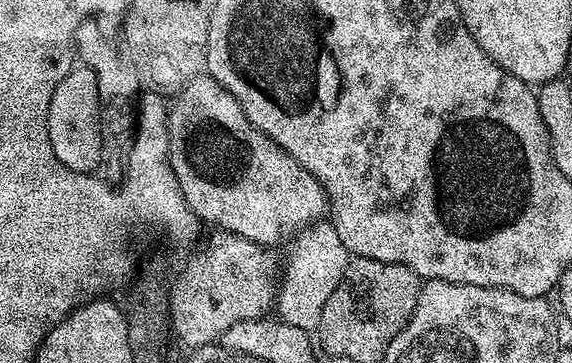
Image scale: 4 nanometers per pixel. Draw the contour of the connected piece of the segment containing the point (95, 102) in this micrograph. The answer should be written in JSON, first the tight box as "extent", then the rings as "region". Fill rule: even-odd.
{"extent":[48,67,123,174],"region":[[[75,67],[61,80],[60,86],[56,87],[52,102],[49,104],[48,133],[52,149],[56,157],[69,170],[77,173],[91,174],[95,172],[94,169],[103,165],[104,158],[110,151],[110,135],[117,134],[117,129],[120,127],[118,121],[123,117],[123,114],[116,108],[112,107],[108,111],[107,107],[102,105],[104,98],[98,91],[92,92],[91,95],[93,87],[91,72]],[[68,95],[74,99],[80,95],[80,101],[72,101],[72,109],[68,109]]]}

